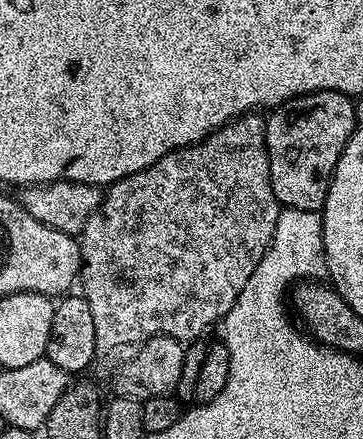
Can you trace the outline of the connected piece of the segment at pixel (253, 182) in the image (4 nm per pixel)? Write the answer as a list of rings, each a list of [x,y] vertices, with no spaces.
[[[246,114],[230,120],[222,128],[212,132],[200,144],[192,144],[189,148],[180,148],[178,152],[168,152],[159,162],[155,162],[147,170],[139,174],[131,174],[122,180],[108,185],[104,189],[101,205],[87,218],[87,226],[83,226],[79,237],[81,246],[81,274],[79,288],[85,300],[91,306],[91,318],[95,318],[95,360],[99,365],[109,368],[116,360],[125,362],[134,355],[136,349],[145,344],[152,336],[170,336],[182,342],[200,340],[205,331],[213,323],[224,321],[231,306],[235,306],[235,298],[243,286],[247,286],[247,278],[259,266],[263,254],[269,249],[275,234],[275,222],[281,213],[281,205],[277,203],[271,190],[271,170],[267,158],[267,142],[265,141],[266,117],[261,114]]]

